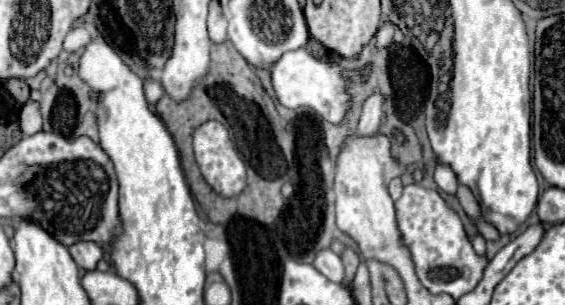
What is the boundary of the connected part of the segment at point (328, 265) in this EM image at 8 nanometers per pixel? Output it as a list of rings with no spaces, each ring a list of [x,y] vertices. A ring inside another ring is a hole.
[[[323,248],[315,260],[313,260],[313,266],[323,274],[327,276],[329,280],[337,282],[337,284],[343,284],[343,262],[341,258],[331,250],[331,248]]]

